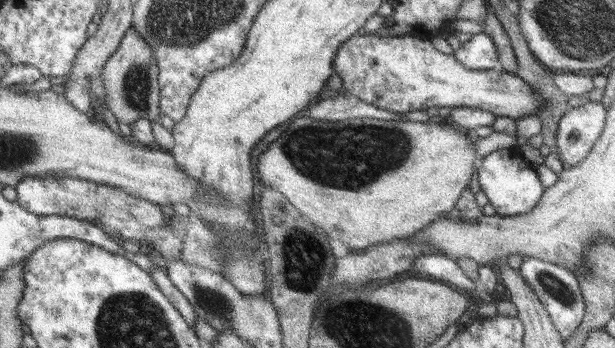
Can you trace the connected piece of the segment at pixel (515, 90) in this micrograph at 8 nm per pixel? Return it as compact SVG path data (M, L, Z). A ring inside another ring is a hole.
M362 32L354 34L338 47L333 64L334 74L342 80L344 91L394 113L404 114L416 109L424 112L428 107L473 107L496 117L518 119L528 114L537 115L538 108L543 104L543 97L537 90L518 75L495 70L468 70L452 54L436 50L431 39L418 38L416 35L382 37Z

